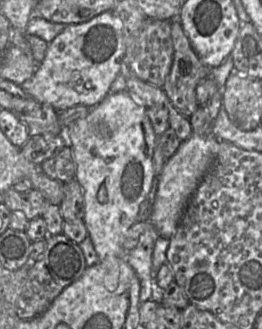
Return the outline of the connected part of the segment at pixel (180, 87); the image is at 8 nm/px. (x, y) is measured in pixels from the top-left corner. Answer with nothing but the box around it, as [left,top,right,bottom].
[162,20,211,118]

